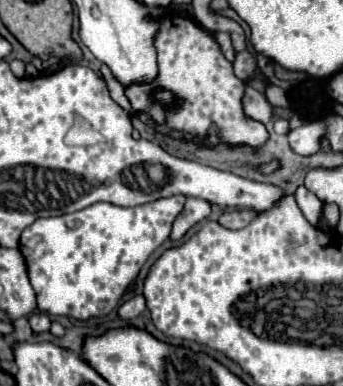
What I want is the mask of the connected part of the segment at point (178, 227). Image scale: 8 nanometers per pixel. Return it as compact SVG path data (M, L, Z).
M187 199L185 209L181 211L181 215L173 223L171 239L181 239L195 223L199 223L201 219L207 219L209 213L211 213L211 203L209 201L203 201L203 199Z

